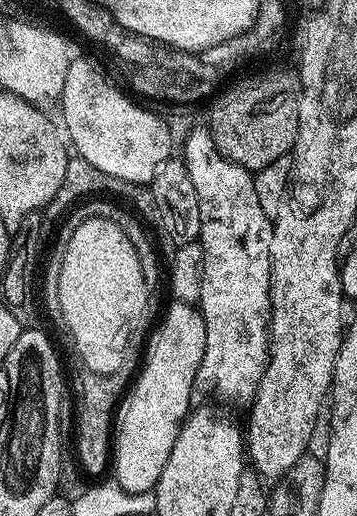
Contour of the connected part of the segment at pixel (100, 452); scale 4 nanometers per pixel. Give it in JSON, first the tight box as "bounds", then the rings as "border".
{"bounds":[70,367,133,478],"border":[[[131,367],[114,370],[114,374],[98,374],[80,370],[76,381],[71,381],[70,392],[76,395],[76,453],[75,459],[89,477],[100,478],[110,468],[110,453],[114,447],[114,417],[116,409],[133,379]]]}

